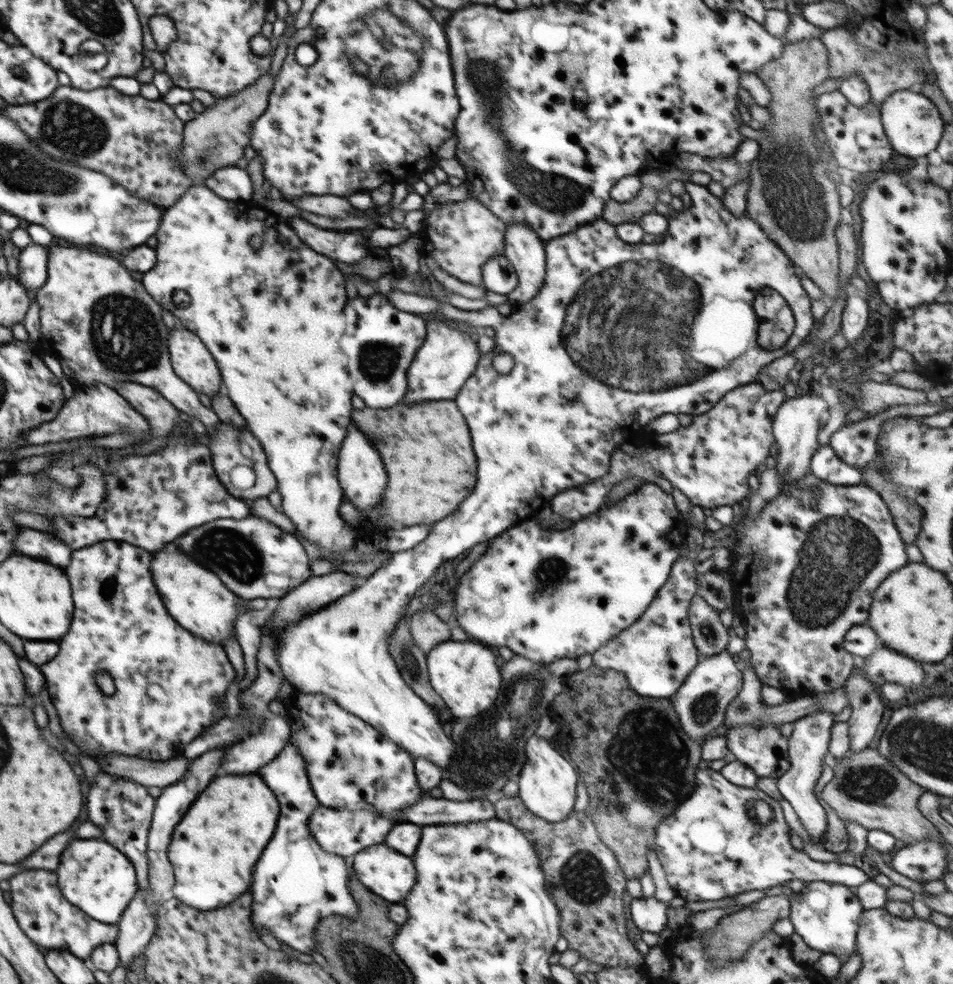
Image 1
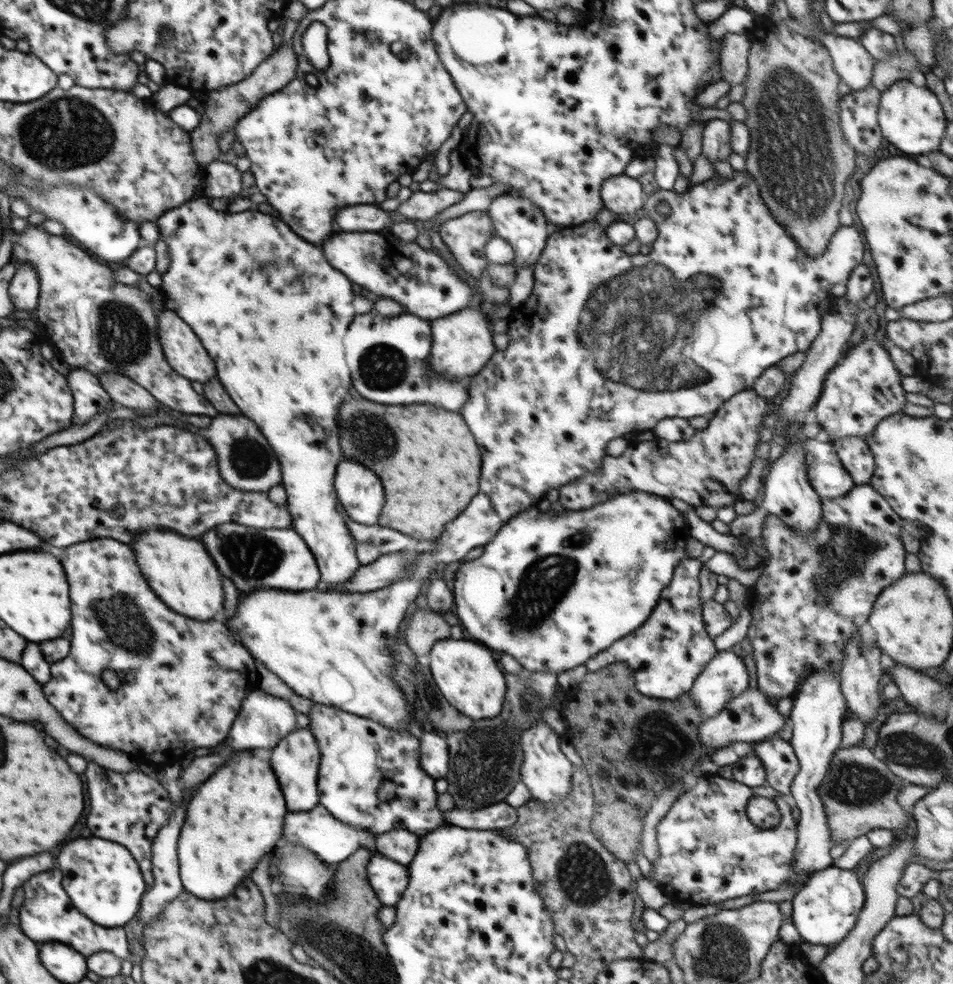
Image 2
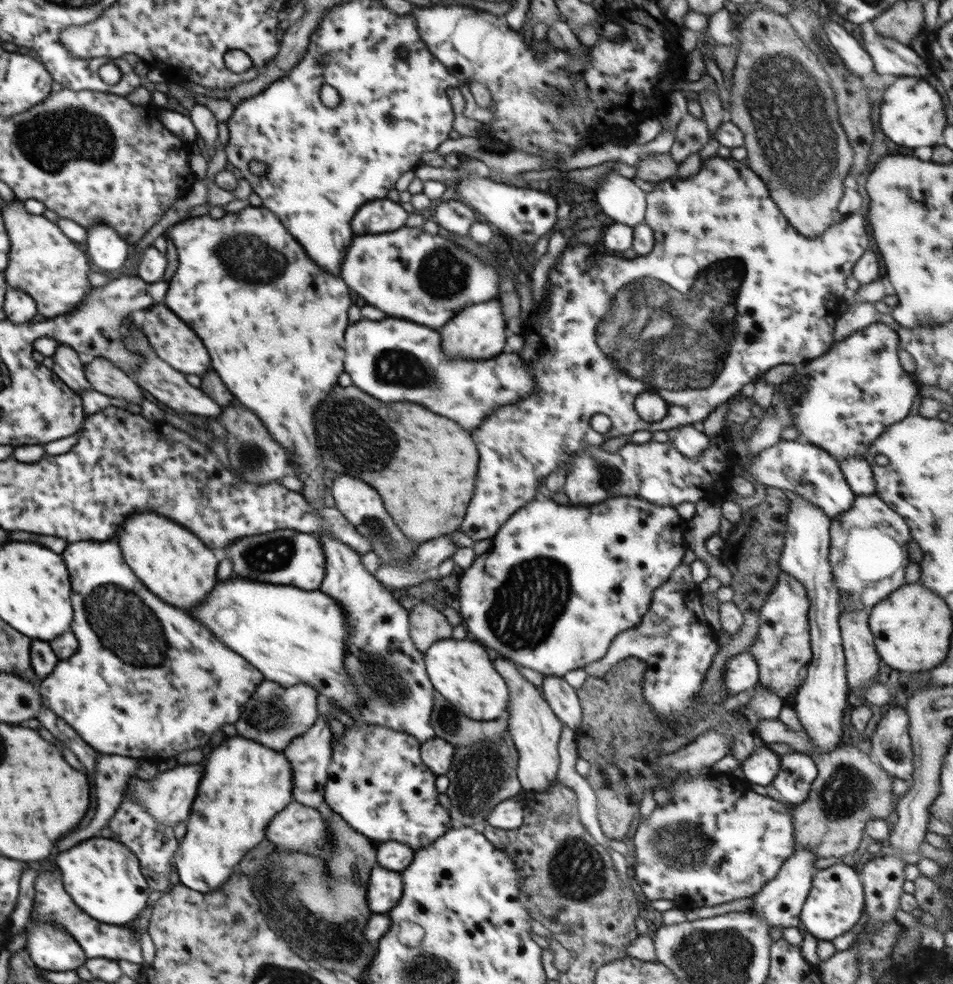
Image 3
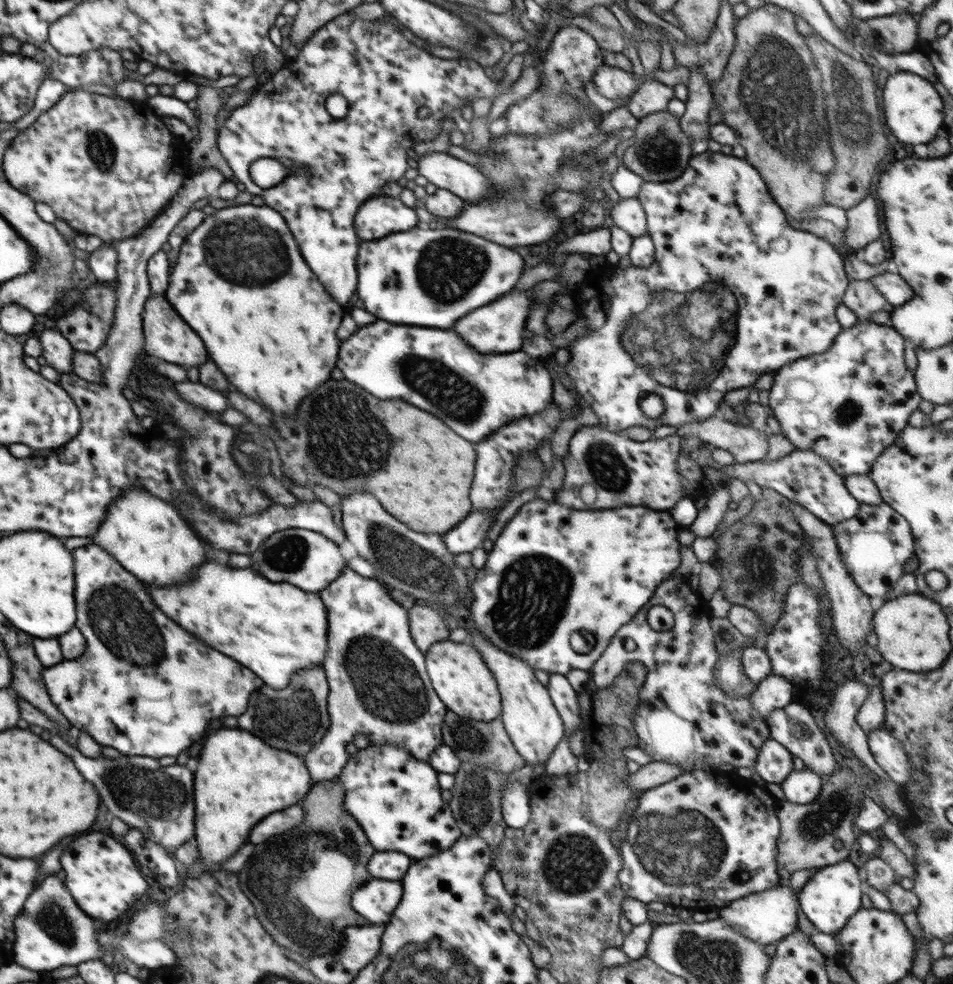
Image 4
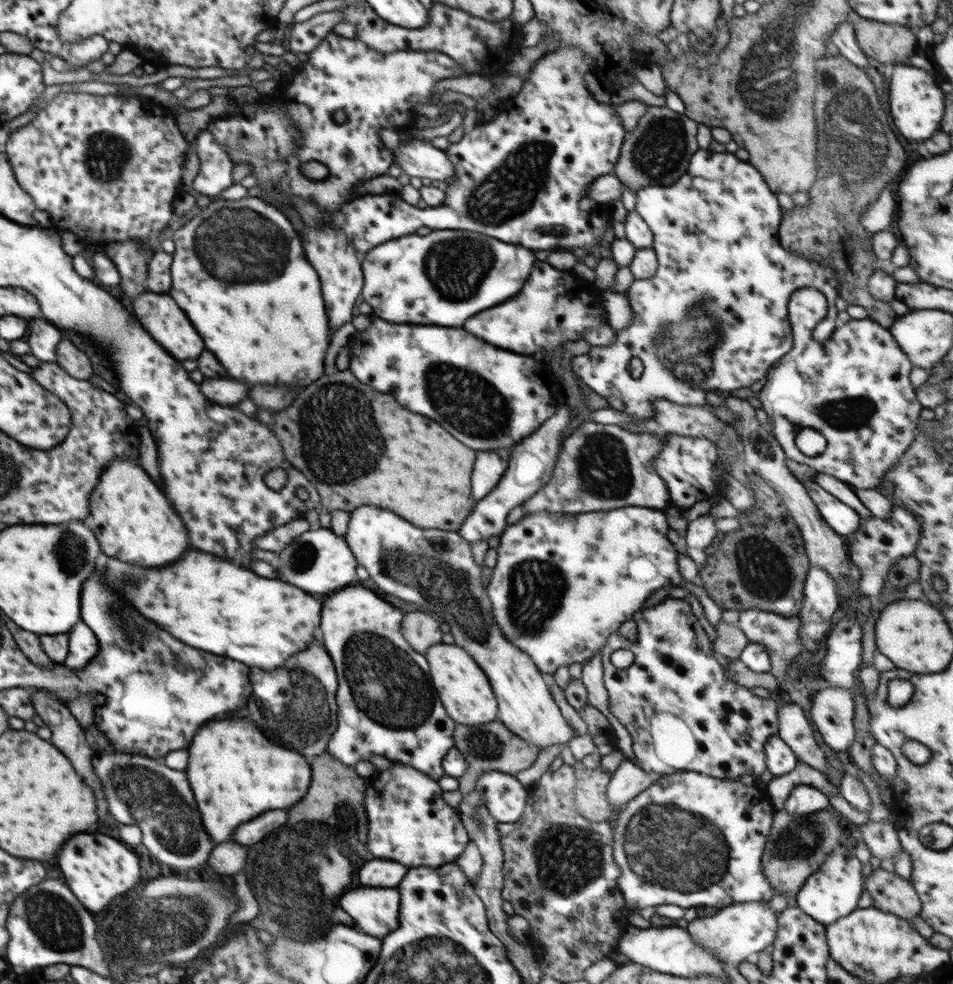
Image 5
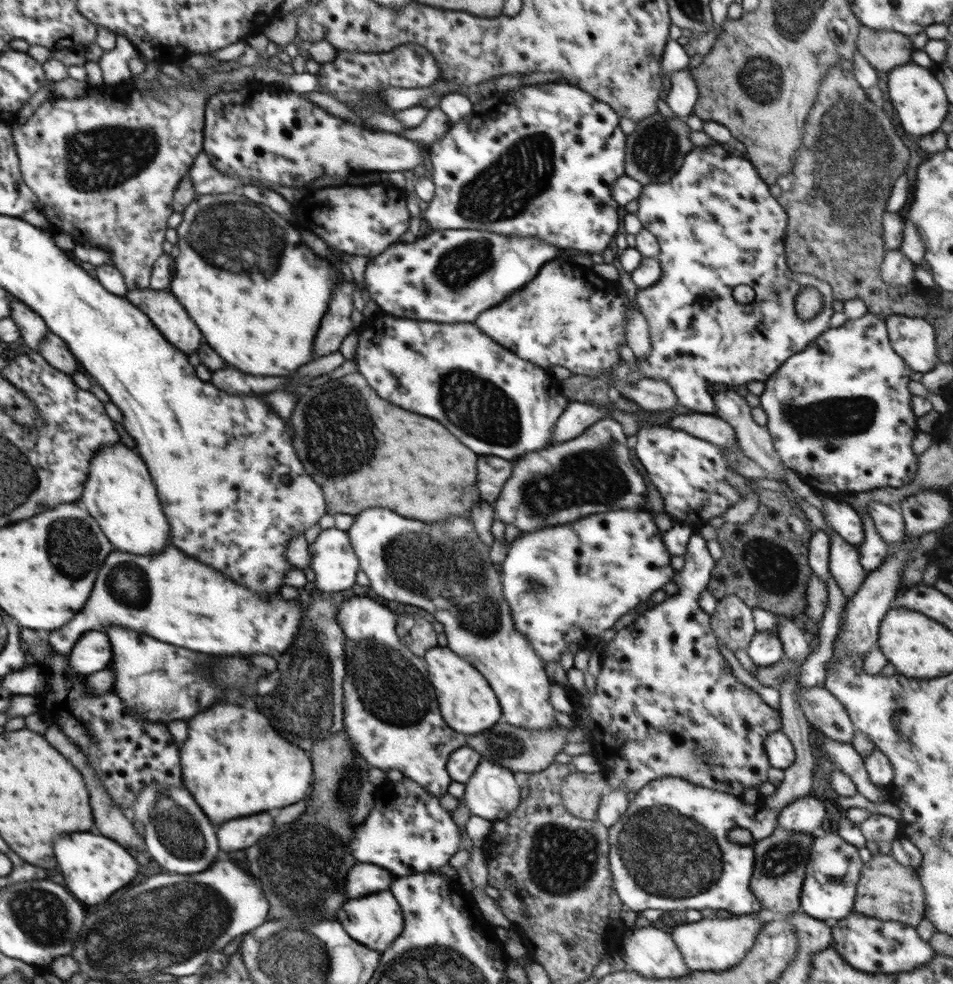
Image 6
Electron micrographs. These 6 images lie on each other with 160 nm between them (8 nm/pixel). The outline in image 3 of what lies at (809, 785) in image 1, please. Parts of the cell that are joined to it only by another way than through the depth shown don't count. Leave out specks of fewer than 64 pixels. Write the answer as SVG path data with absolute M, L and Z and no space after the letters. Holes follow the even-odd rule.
M790 491L785 493L790 501L790 507L786 518L783 552L778 563L783 572L791 574L805 586L811 601L809 633L813 657L803 670L803 679L796 691L794 708L809 734L808 742L812 744L812 750L808 754L810 758L814 758L814 751L827 753L840 746L843 737L842 716L850 692L839 630L839 594L833 585L833 570L828 558L831 544L829 529L832 520L808 500L804 501L800 495ZM807 848L794 850L793 855L782 865L778 874L769 880L759 893L753 894L751 912L759 914L769 922L769 926L798 927L800 926L800 913L803 904L806 902L809 890L812 886L812 879L818 870L815 866L817 856Z

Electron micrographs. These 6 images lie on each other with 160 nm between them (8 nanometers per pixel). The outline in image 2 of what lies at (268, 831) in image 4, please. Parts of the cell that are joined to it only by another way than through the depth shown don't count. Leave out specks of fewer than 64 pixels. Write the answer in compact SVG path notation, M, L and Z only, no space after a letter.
M322 805L315 806L312 810L306 812L287 811L285 817L284 834L282 834L280 846L287 844L298 844L306 850L313 852L320 860L328 864L338 864L346 860L352 853L355 853L360 847L369 848L374 852L375 835L363 828L344 824L341 820L334 818Z

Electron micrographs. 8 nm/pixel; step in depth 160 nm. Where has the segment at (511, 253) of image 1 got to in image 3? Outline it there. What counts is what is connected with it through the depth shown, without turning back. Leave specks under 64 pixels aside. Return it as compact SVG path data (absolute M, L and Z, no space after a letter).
M470 173L450 187L451 192L458 192L463 202L484 215L492 224L498 227L502 234L516 238L520 244L528 244L526 250L531 252L539 238L552 229L556 224L558 201L548 188L532 190L516 188L516 186L494 182L490 177L482 177Z

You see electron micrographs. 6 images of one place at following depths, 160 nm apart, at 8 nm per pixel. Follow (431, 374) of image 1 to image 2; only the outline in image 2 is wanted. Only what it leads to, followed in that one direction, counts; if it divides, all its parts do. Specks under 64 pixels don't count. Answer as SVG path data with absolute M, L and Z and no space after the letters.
M476 307L464 308L452 316L432 322L430 374L449 379L470 378L478 374L497 351L492 341L490 318Z

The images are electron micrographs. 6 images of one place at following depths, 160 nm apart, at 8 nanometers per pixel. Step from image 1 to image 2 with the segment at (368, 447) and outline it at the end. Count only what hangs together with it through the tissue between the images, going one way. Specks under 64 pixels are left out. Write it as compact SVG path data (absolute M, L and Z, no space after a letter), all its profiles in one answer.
M344 457L335 472L334 489L353 522L368 526L378 523L384 506L384 488L372 470Z

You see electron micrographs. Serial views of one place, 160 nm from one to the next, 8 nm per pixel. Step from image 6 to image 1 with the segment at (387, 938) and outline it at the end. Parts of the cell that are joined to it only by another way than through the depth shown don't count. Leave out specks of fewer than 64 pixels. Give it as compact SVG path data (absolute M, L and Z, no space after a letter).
M384 844L370 846L353 856L357 879L390 904L402 903L416 882L412 857L394 852Z

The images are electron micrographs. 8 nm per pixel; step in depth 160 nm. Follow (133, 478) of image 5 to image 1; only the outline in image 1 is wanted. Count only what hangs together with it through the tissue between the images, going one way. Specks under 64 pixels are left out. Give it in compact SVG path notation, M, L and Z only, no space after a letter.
M178 548L172 552L164 552L162 549L154 551L150 566L160 598L174 621L195 634L195 637L224 647L225 640L235 634L238 606L245 600L234 594L217 574L196 564Z

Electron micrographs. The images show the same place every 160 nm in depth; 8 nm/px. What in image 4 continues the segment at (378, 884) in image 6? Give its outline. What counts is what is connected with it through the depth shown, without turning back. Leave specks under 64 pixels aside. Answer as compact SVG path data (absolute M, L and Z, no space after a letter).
M393 850L375 851L367 862L367 871L372 879L401 881L406 871L414 862L412 858Z

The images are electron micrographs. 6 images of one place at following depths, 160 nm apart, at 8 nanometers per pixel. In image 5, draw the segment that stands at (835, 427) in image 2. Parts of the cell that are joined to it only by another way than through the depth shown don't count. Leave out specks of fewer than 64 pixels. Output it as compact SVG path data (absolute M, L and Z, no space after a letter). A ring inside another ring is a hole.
M806 287L795 290L792 293L789 300L789 321L793 332L792 350L780 358L768 371L766 379L764 380L764 386L757 395L762 403L761 408L766 411L766 414L769 416L769 422L772 424L771 430L773 431L773 439L781 446L786 458L796 460L796 462L800 462L800 464L808 464L816 473L830 475L830 477L836 478L840 482L849 484L854 490L878 489L878 484L884 479L884 475L900 462L902 455L908 450L912 442L914 442L918 432L917 427L919 423L922 422L920 413L922 412L923 406L918 402L915 393L916 388L912 386L909 379L909 374L912 372L914 366L906 354L904 354L904 351L899 347L899 342L896 342L896 339L892 336L889 329L870 318L862 320L850 319L845 324L839 323L827 341L823 343L816 342L811 334L814 327L826 316L826 312L827 298L824 296L824 293L821 293L817 288ZM802 428L813 428L827 438L827 447L822 455L806 456L798 450L798 447L794 444L794 438L796 438L796 434L798 434Z

